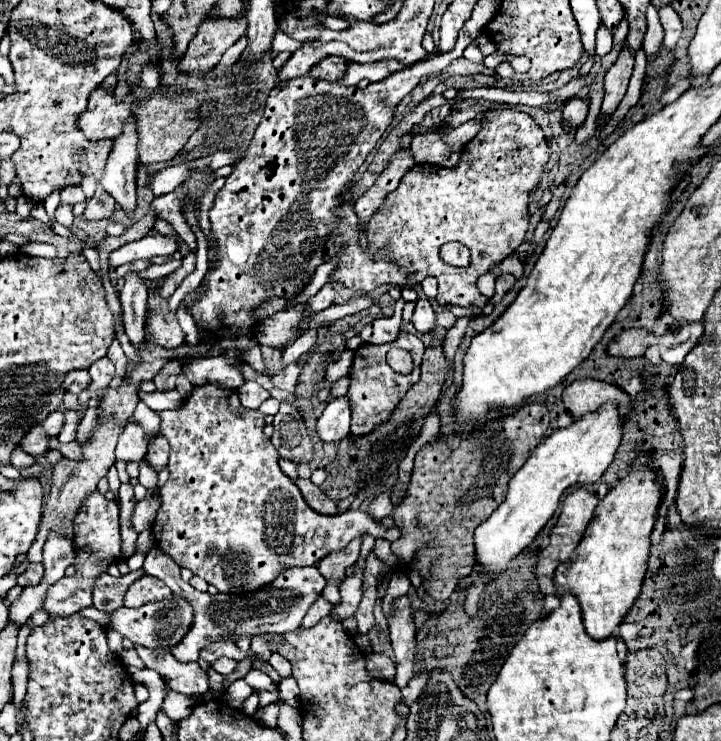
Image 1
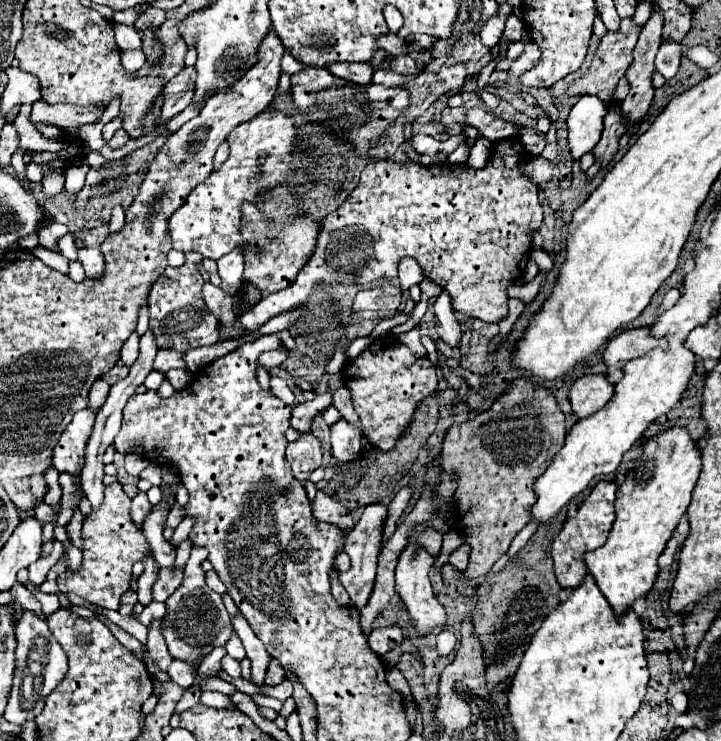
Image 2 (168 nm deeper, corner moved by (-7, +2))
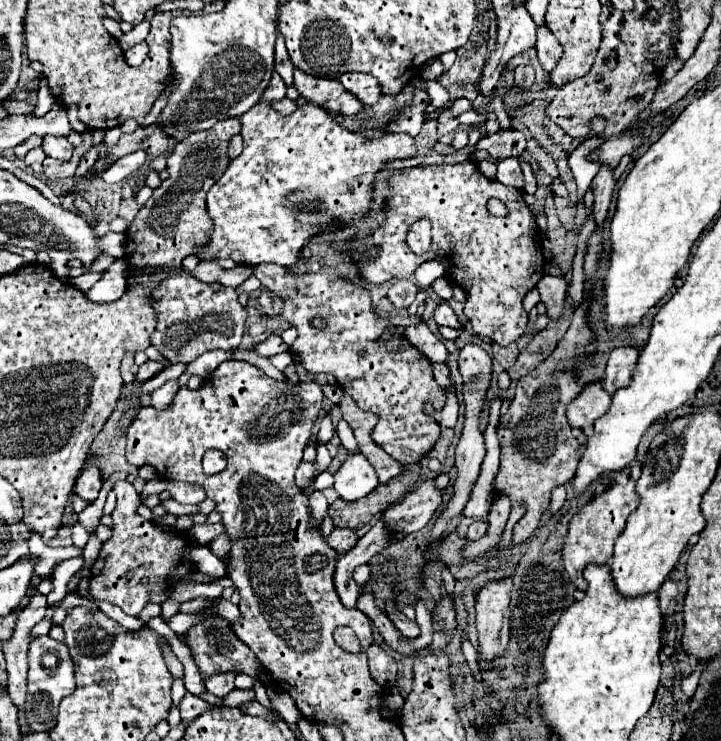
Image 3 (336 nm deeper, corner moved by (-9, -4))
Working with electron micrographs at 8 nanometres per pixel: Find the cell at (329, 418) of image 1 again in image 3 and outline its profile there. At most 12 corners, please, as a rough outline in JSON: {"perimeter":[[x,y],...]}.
{"perimeter":[[348,452],[334,474],[340,498],[370,494],[378,476],[362,452]]}

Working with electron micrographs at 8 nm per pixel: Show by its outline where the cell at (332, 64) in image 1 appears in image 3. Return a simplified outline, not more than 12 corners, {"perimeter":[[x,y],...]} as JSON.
{"perimeter":[[344,72],[342,86],[366,106],[380,98],[380,84],[368,74]]}

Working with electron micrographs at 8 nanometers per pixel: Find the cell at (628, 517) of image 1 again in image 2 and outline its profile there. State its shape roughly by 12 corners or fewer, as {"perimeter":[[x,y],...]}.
{"perimeter":[[674,426],[644,444],[584,562],[620,616],[648,594],[702,460]]}

